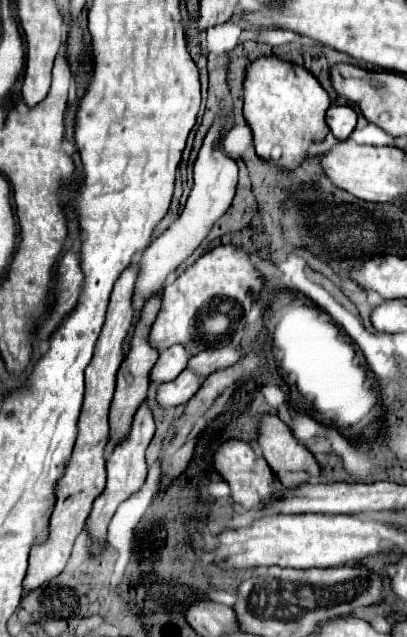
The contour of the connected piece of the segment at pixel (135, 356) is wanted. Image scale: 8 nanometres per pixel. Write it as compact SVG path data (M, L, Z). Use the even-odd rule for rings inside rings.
M159 295L151 297L149 303L145 305L143 313L141 313L141 321L135 329L135 335L133 335L133 341L131 341L131 351L125 359L125 363L121 363L121 369L117 373L117 387L115 387L115 395L113 395L113 405L111 405L111 411L109 411L109 427L111 427L111 441L119 443L125 439L125 433L129 431L129 425L133 423L133 413L137 413L135 409L141 405L141 401L145 401L147 397L147 387L149 387L149 369L155 365L159 353L147 343L147 335L149 335L149 329L157 317L157 311L161 307L161 299Z

